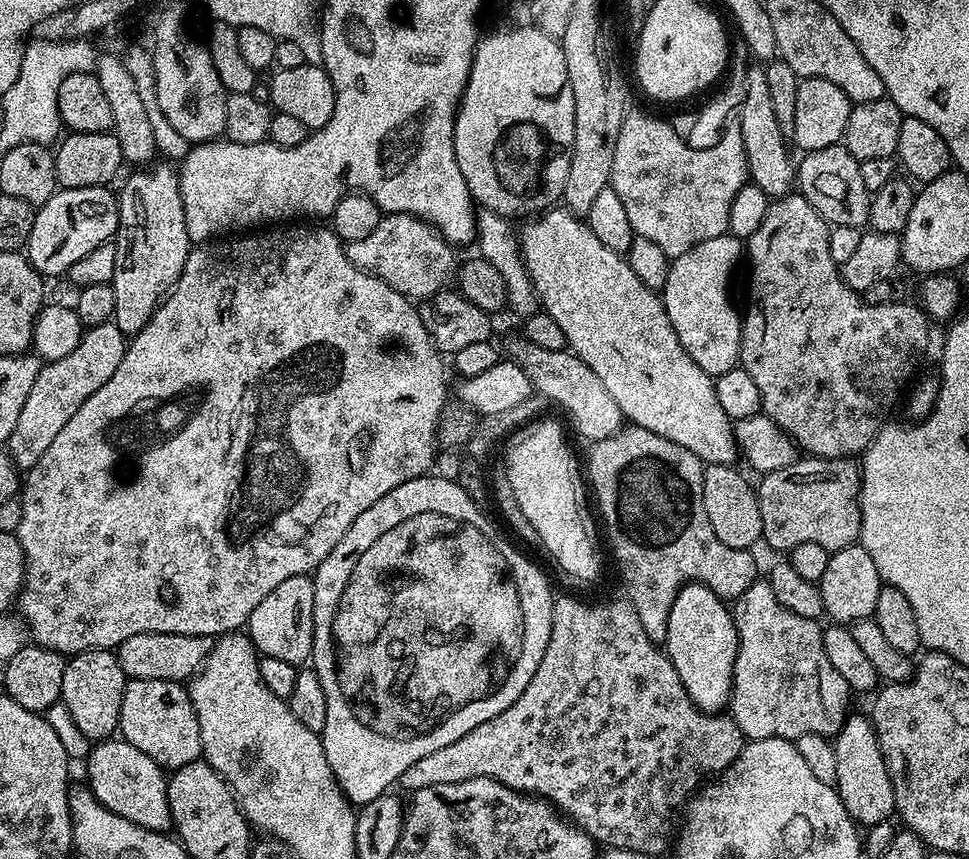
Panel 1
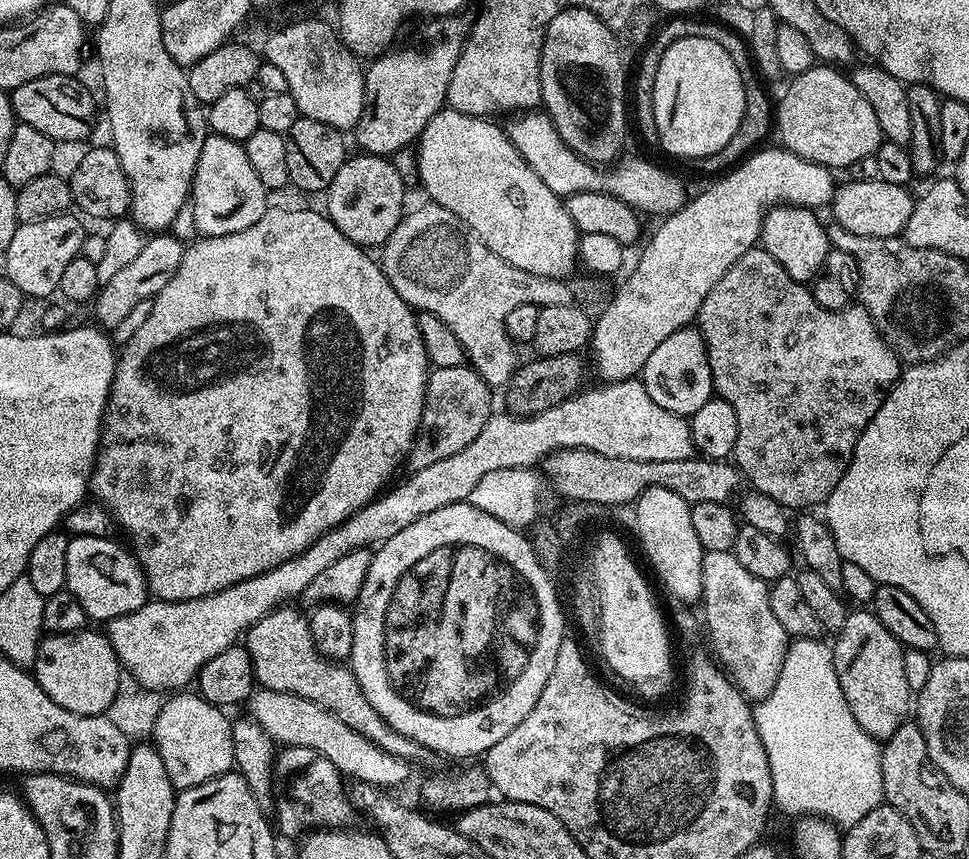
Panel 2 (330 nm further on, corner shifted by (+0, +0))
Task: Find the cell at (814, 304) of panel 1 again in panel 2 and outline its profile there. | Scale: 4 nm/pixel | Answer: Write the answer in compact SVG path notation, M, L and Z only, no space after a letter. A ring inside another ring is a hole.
M759 246L752 248L746 254L742 254L742 258L738 258L738 262L734 262L734 266L730 266L730 270L726 270L726 274L722 274L722 278L718 278L718 286L714 286L714 290L710 290L710 294L706 294L706 302L702 302L699 314L696 315L695 323L698 325L702 338L704 339L704 345L708 351L708 361L710 362L710 374L712 375L712 386L715 395L719 399L730 402L730 406L734 406L734 414L738 418L738 442L736 443L736 451L734 453L734 463L740 470L741 477L745 481L748 480L755 491L766 494L770 498L774 498L774 502L778 502L782 507L789 510L812 510L817 506L823 505L829 494L834 490L834 486L838 486L838 482L842 478L842 474L846 474L848 464L852 461L852 455L856 449L856 443L858 438L862 434L862 430L866 430L868 423L874 418L874 414L878 414L878 410L884 405L884 397L888 395L888 392L900 378L902 371L901 357L897 356L891 348L888 347L883 336L880 335L879 330L876 328L876 323L870 318L870 314L863 308L863 306L852 306L842 312L831 312L826 310L821 304L816 301L815 291L808 284L800 284L794 278L790 278L790 274L786 274L786 270L782 270L782 266L778 266L778 262L770 255L765 248Z

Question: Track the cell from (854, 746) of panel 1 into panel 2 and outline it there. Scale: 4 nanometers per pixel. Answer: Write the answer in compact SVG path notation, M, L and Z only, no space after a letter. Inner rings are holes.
M871 610L849 611L842 630L835 633L836 644L831 645L834 670L846 694L850 714L858 721L858 726L866 730L878 741L889 740L910 716L910 693L906 686L906 673L902 667L905 647L882 626L876 613Z

